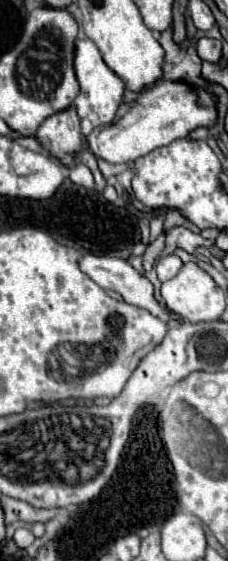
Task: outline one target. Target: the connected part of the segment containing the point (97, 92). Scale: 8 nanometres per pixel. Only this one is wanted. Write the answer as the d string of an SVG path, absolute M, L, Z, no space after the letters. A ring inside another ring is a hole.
M77 39L73 67L75 67L75 77L79 81L79 87L81 87L81 91L75 99L75 107L77 107L77 113L81 119L81 131L83 131L83 135L89 135L95 127L109 125L113 121L115 111L121 105L121 95L123 95L125 83L105 65L99 49L89 39Z

